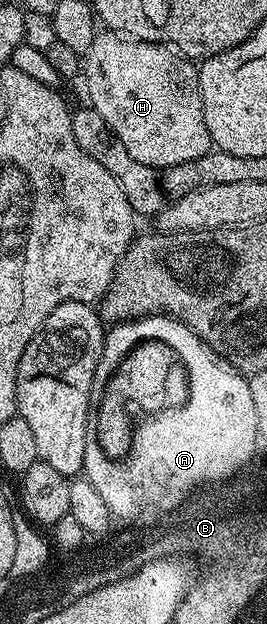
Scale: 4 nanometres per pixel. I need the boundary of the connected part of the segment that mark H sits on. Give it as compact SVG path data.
M104 29L82 56L82 83L88 86L91 110L102 113L102 121L126 145L126 153L134 161L169 167L195 161L213 150L202 113L200 72L197 64L179 51Z

